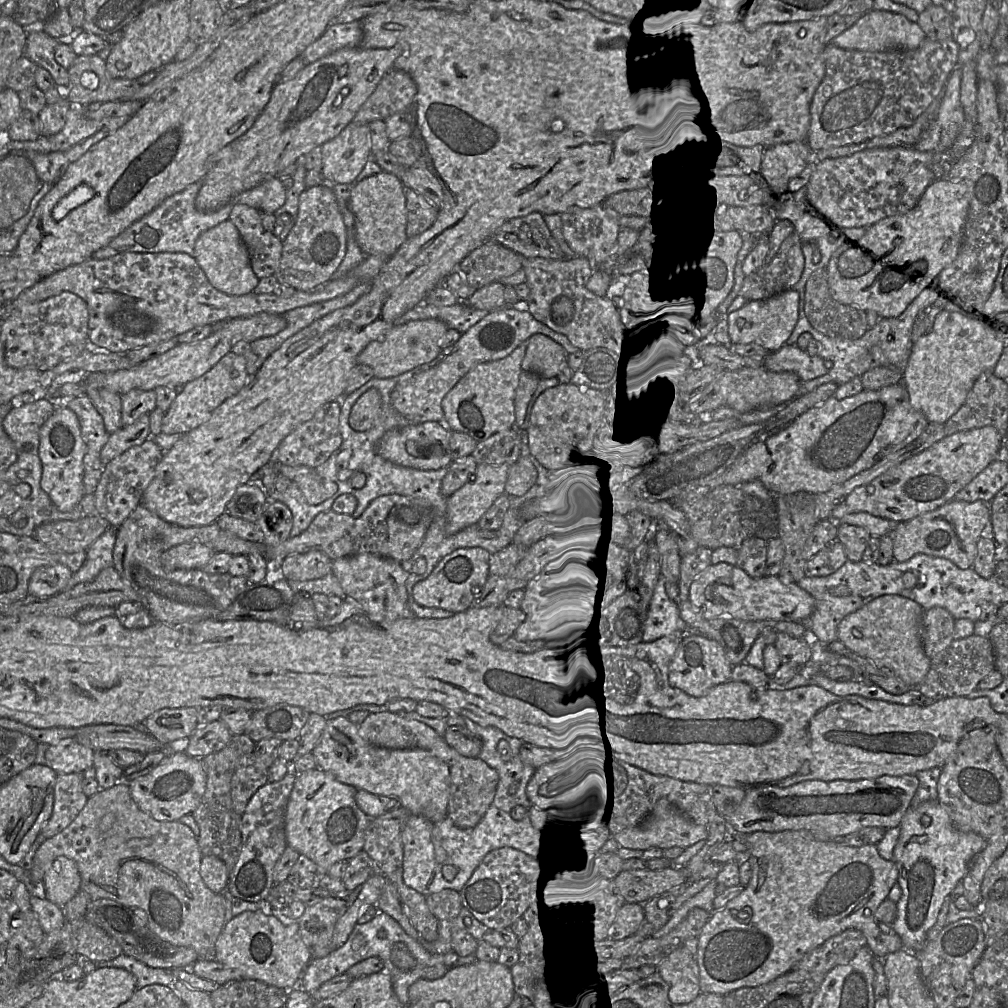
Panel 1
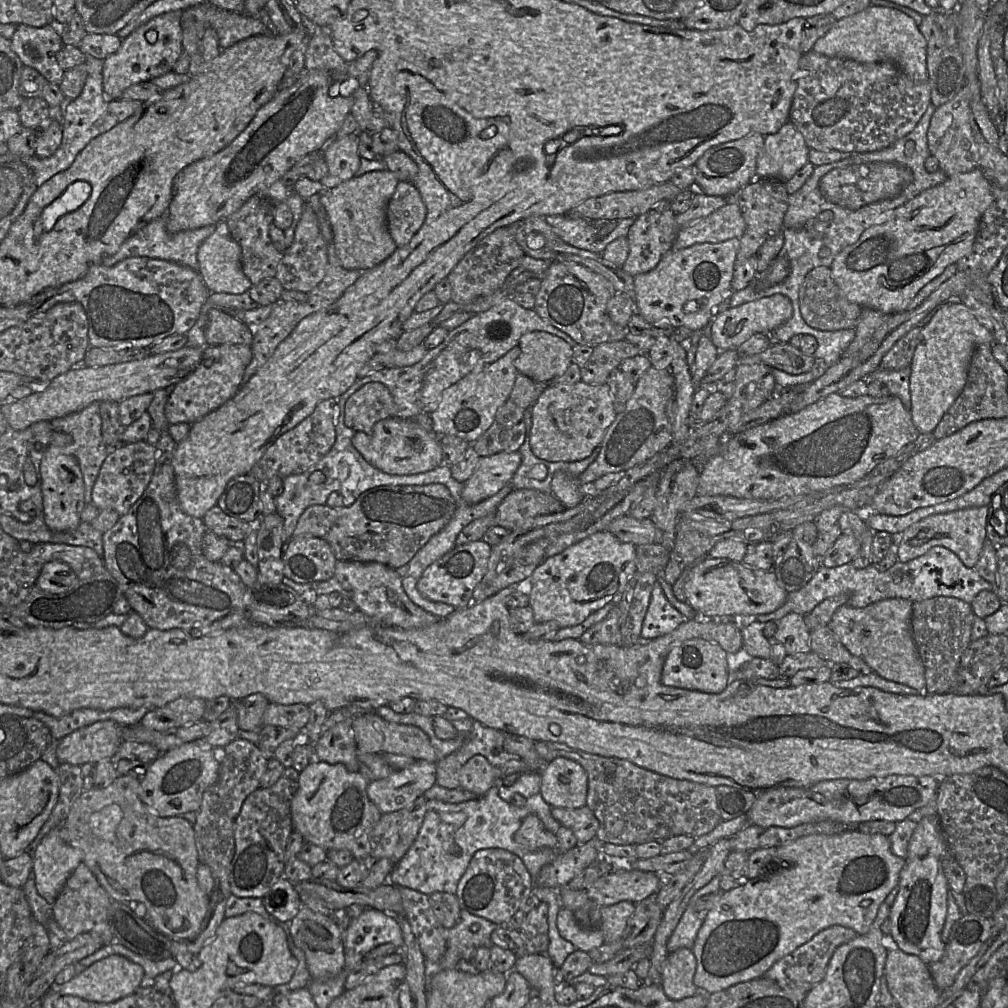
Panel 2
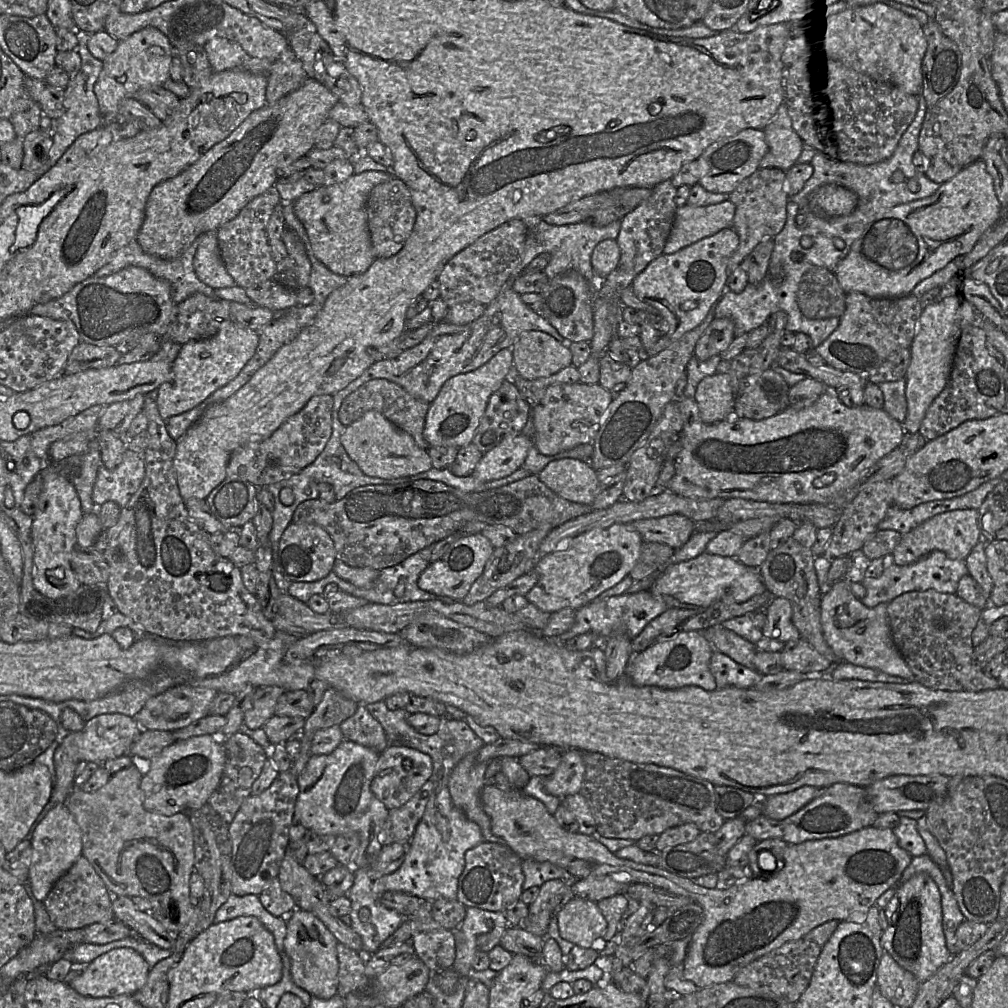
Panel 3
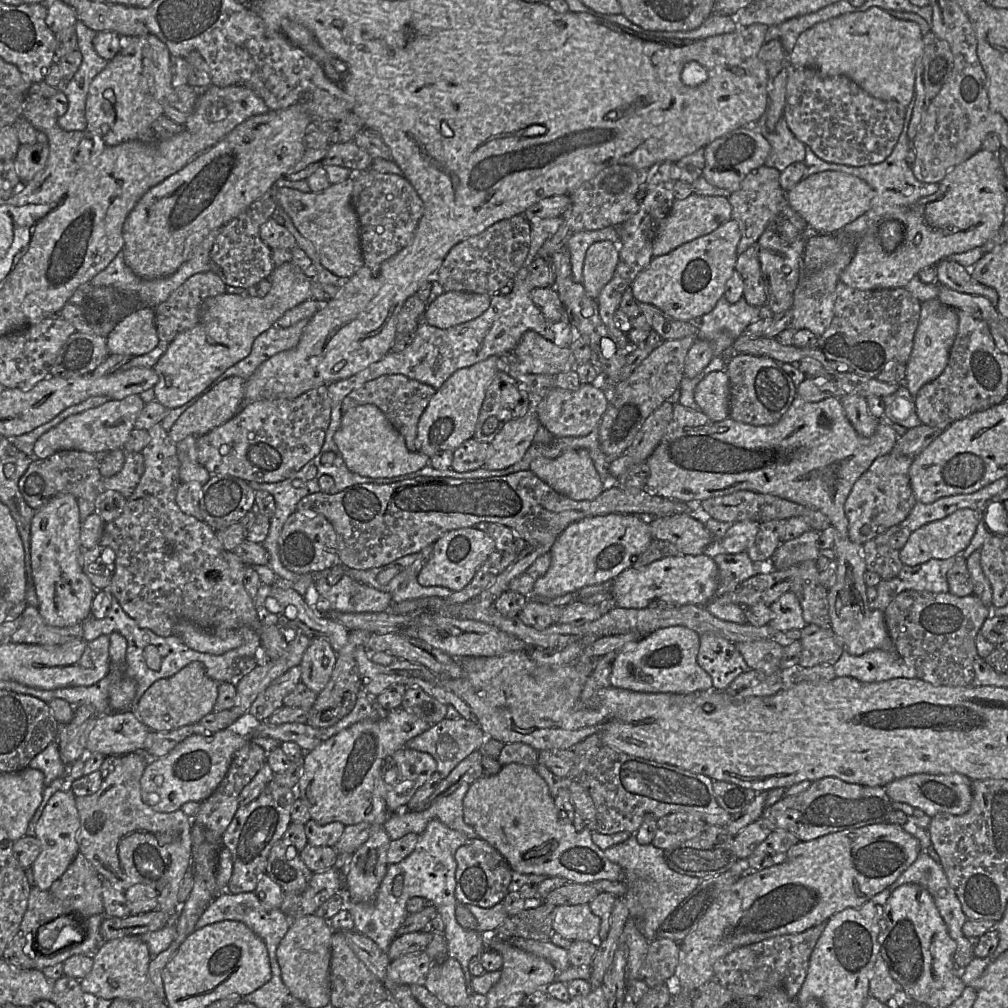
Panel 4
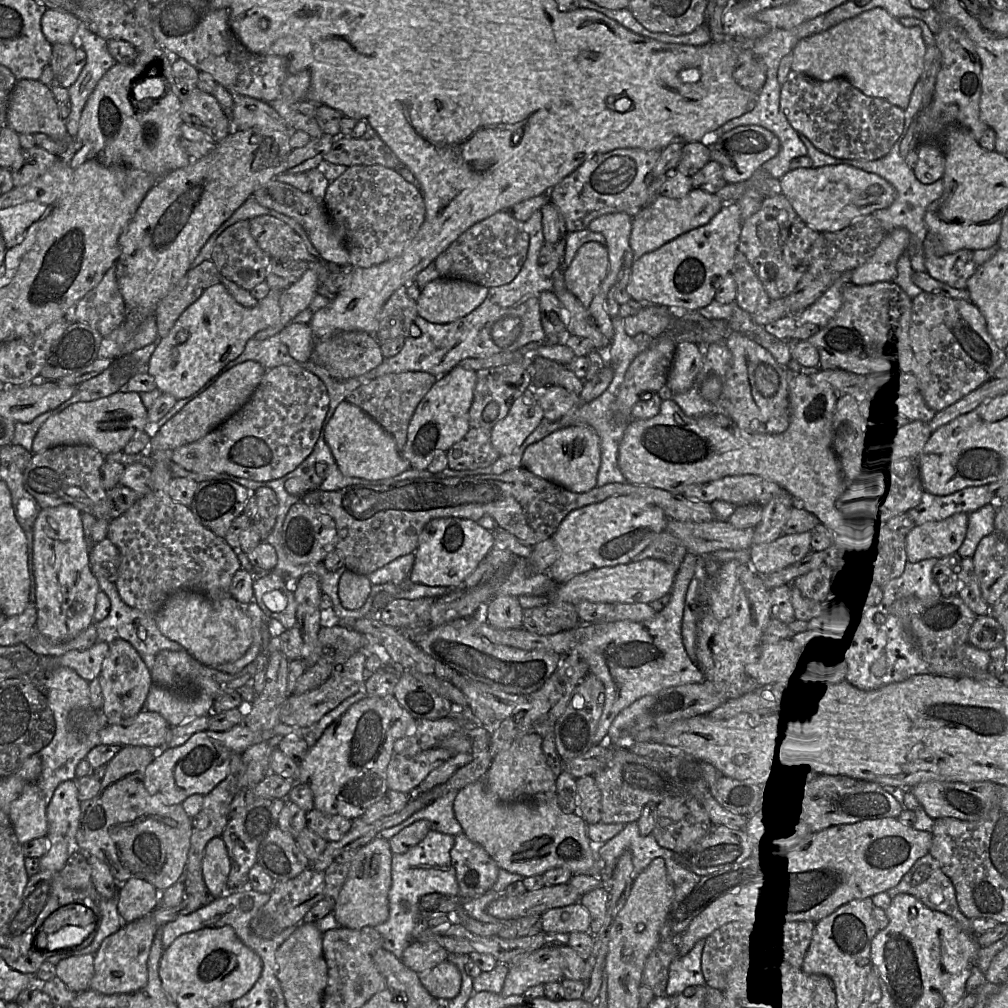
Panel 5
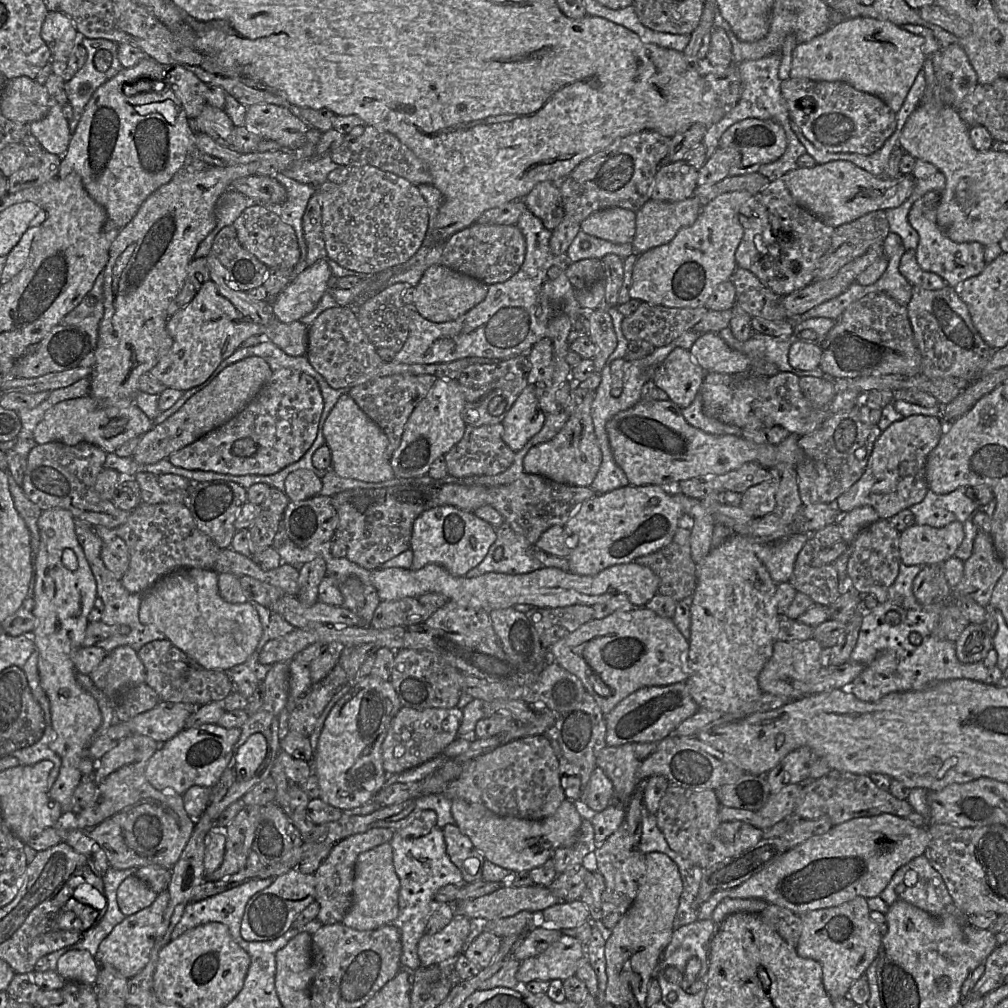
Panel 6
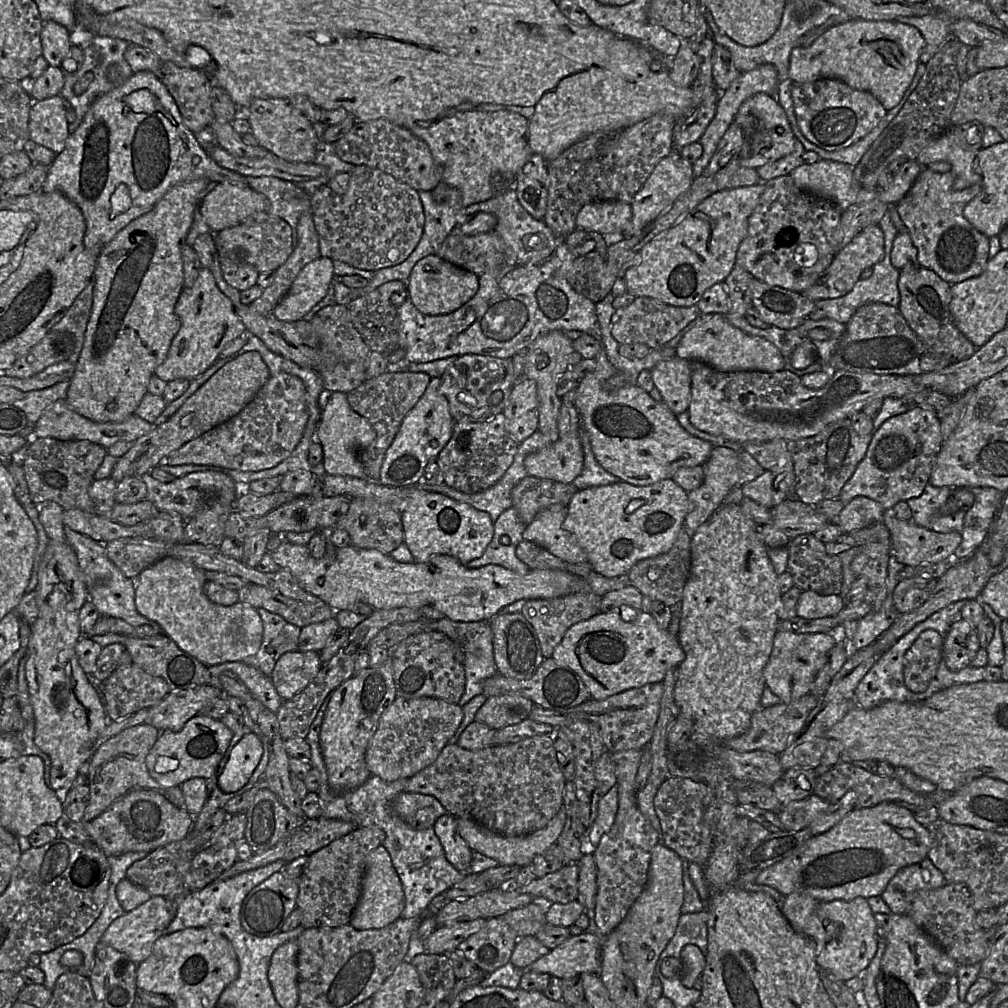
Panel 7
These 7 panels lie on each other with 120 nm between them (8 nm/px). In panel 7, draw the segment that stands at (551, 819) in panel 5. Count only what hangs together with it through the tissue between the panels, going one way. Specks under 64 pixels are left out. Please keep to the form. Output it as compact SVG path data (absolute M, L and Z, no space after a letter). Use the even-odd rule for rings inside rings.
M562 806L559 812L544 828L530 834L515 837L507 837L494 833L469 819L456 818L456 820L459 834L467 842L472 851L492 858L500 865L517 865L523 867L531 864L535 856L556 843L565 825L566 811Z

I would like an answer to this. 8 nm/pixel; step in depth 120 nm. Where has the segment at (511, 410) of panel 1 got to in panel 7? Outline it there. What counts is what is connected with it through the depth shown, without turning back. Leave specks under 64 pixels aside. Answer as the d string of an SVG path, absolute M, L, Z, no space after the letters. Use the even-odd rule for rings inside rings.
M432 377L423 396L405 417L383 461L378 482L381 485L404 487L423 481L429 460L437 457L450 440L456 420L451 415L449 402L442 392L441 383L440 377Z

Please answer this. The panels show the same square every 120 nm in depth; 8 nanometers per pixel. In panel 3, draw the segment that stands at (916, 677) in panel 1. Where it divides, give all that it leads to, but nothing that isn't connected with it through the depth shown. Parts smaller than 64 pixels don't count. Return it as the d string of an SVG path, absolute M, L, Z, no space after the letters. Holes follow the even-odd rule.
M847 573L835 581L821 601L821 624L825 639L840 661L854 665L873 668L886 674L915 681L915 676L895 646L887 607L888 603L880 603L873 608L866 607L856 598L850 588Z

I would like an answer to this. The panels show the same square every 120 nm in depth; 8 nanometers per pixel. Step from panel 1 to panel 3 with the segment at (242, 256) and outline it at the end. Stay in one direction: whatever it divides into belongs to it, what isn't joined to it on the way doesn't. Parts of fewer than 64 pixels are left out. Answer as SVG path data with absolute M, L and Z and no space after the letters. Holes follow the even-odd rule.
M216 232L201 235L201 242L193 259L198 278L213 289L236 286L221 258Z

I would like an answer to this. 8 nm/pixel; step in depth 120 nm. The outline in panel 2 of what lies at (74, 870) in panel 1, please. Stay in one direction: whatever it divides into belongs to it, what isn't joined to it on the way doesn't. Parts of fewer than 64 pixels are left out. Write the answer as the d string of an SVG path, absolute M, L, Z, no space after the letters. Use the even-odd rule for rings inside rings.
M52 828L33 851L32 872L38 894L52 905L83 858L80 849L60 838L59 828Z

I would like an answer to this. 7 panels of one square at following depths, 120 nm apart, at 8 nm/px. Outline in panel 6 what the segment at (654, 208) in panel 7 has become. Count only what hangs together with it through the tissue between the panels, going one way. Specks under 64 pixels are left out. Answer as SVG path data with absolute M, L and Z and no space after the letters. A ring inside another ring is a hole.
M684 159L668 162L658 168L650 199L678 202L691 197L697 186L698 170Z

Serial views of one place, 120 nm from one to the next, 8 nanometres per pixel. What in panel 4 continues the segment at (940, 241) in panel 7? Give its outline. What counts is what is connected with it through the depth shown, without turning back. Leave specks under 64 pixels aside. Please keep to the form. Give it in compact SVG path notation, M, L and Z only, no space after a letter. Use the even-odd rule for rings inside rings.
M946 258L935 265L935 270L939 285L947 286L960 293L984 296L996 307L998 303L996 290L974 280L970 269Z

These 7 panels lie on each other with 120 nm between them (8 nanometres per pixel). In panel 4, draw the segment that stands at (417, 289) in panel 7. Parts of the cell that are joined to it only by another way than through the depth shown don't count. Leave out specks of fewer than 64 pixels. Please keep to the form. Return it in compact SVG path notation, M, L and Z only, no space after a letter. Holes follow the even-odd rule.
M444 291L432 301L423 319L438 328L450 328L482 315L490 306L491 295Z

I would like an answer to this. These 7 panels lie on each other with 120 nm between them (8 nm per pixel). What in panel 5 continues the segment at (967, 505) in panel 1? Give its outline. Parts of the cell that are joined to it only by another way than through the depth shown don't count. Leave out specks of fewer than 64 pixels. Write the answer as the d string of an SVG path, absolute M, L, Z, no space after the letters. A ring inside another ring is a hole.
M959 512L941 521L915 525L905 536L907 561L939 560L957 552L966 536L968 515Z

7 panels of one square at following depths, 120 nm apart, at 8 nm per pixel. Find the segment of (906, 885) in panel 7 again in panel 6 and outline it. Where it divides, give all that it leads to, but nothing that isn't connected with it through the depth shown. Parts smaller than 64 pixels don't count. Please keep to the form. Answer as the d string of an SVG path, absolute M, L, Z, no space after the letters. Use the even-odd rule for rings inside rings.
M922 855L922 856L919 856L913 860L911 860L908 864L902 866L901 868L899 868L896 873L894 874L894 876L892 877L889 885L886 887L886 889L881 893L881 895L879 896L881 897L888 906L891 906L893 905L895 902L897 901L905 901L905 902L908 902L914 906L916 906L917 908L925 911L925 912L928 912L929 914L933 915L933 916L941 916L943 915L946 907L948 907L949 905L951 905L953 903L953 899L947 889L947 886L941 876L941 874L931 865L930 861L928 860L928 858L926 858L926 856ZM910 871L913 871L917 874L917 881L915 883L914 886L911 886L911 887L907 887L905 885L905 877L906 875L910 872ZM903 883L906 887L905 891L898 894L896 892L896 887Z

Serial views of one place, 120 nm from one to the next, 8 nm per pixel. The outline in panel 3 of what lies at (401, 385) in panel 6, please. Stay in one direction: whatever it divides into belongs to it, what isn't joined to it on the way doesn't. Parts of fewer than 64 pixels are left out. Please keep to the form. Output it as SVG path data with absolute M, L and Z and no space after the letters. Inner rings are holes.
M376 378L362 384L343 400L339 409L339 419L345 426L348 426L361 418L367 411L376 410L397 427L409 433L418 446L427 450L431 446L424 438L423 430L429 406L430 402L414 397L395 382Z

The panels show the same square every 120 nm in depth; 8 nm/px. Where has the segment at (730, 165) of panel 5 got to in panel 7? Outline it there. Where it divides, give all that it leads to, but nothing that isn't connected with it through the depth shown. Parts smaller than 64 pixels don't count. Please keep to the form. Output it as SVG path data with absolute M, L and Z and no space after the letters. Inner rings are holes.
M758 93L749 97L739 107L733 122L738 124L743 132L744 141L737 156L738 163L743 167L757 169L760 166L788 155L794 149L795 134L792 131L782 107L773 96Z

